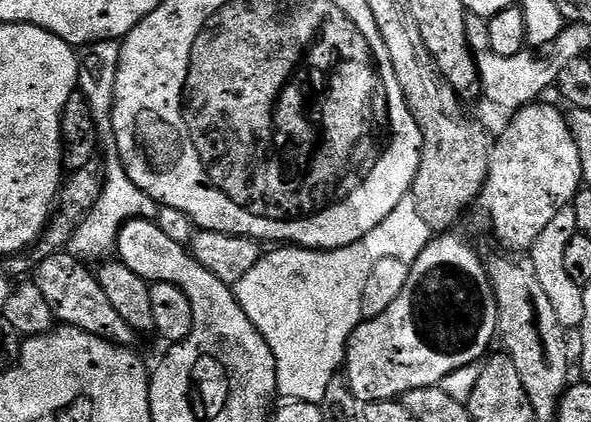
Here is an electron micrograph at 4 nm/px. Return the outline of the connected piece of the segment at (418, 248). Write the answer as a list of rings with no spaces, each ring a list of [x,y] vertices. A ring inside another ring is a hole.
[[[407,196],[405,199],[401,199],[401,203],[397,203],[397,207],[393,207],[393,211],[389,211],[389,215],[385,215],[385,219],[381,219],[381,223],[377,223],[377,227],[373,227],[373,231],[369,231],[369,235],[365,235],[357,243],[346,245],[340,249],[272,248],[275,250],[273,250],[272,253],[270,250],[270,252],[255,264],[253,271],[249,271],[249,275],[245,275],[234,285],[235,297],[241,303],[245,315],[249,315],[253,327],[257,327],[257,331],[263,336],[265,343],[269,343],[269,347],[273,351],[275,366],[277,367],[278,396],[280,398],[286,399],[288,402],[304,401],[310,405],[321,405],[325,391],[328,390],[329,383],[337,376],[341,366],[344,364],[344,353],[347,349],[347,341],[350,336],[353,335],[354,329],[364,320],[364,315],[361,311],[361,294],[365,291],[365,283],[369,279],[369,271],[373,271],[373,263],[381,263],[381,259],[401,259],[402,261],[412,263],[425,251],[432,238],[433,234],[431,229],[425,227],[425,219],[421,219],[420,213],[417,212],[417,203],[411,196]]]

